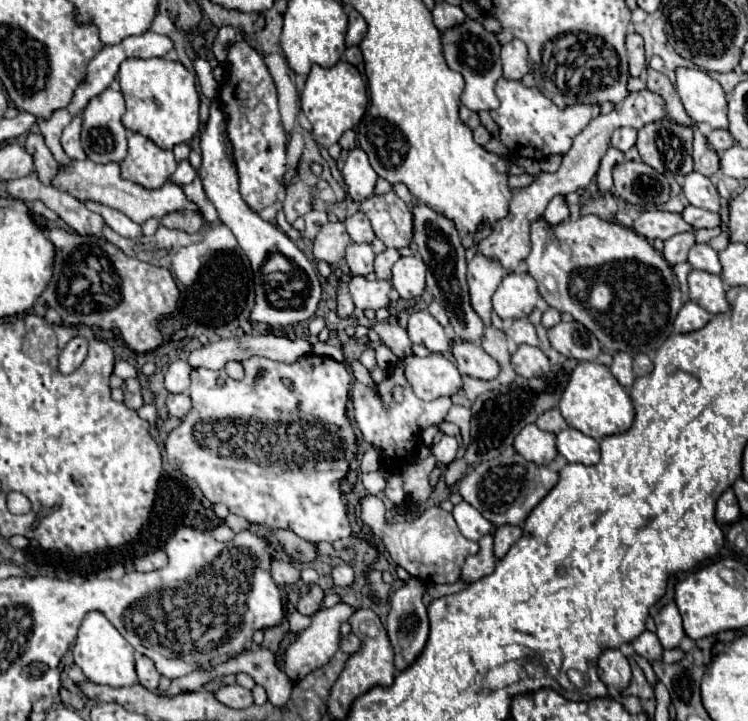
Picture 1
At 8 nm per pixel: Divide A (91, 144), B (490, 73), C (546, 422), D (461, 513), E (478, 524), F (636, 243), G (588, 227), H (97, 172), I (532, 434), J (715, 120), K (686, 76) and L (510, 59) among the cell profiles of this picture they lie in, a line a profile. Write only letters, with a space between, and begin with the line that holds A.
A
B
C
D E
F G
H
I
J K
L

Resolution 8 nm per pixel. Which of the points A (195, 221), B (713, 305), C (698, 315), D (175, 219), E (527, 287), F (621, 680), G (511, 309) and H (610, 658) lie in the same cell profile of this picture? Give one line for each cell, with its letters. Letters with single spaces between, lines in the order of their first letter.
A D
B
C
E G
F H

